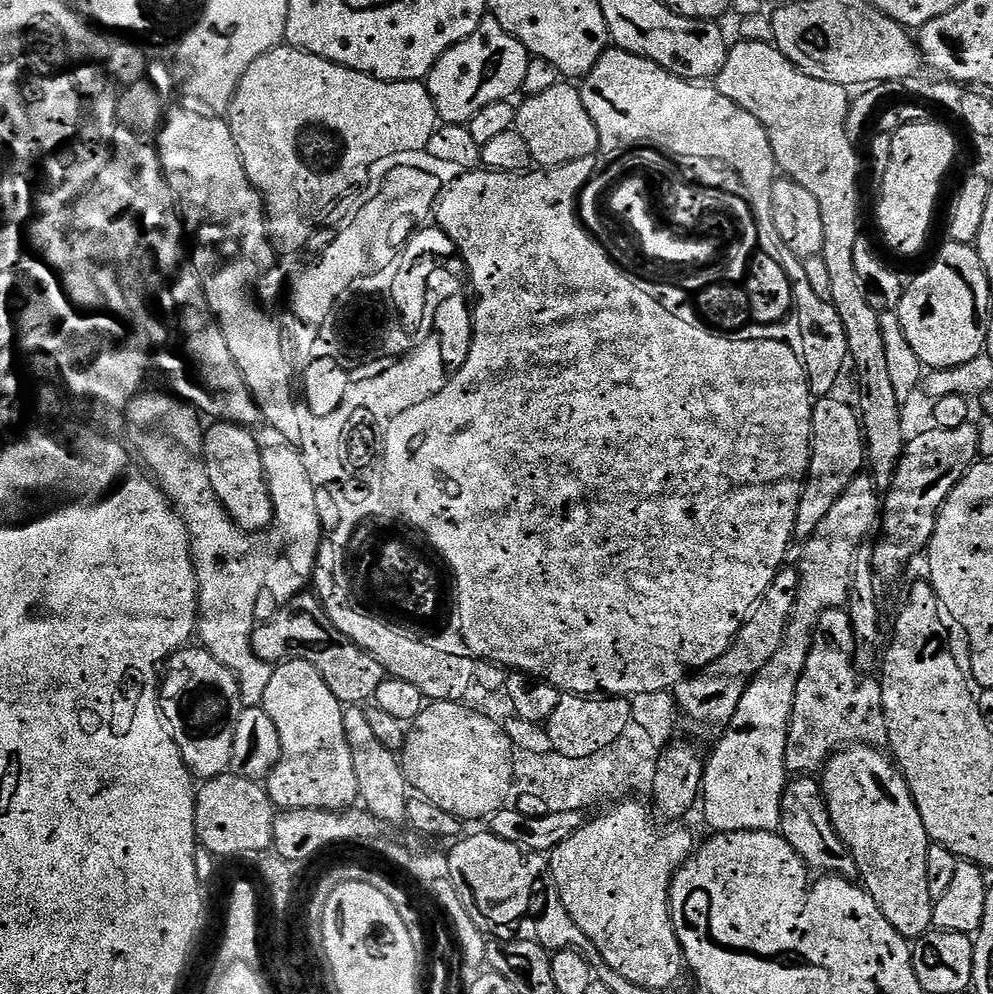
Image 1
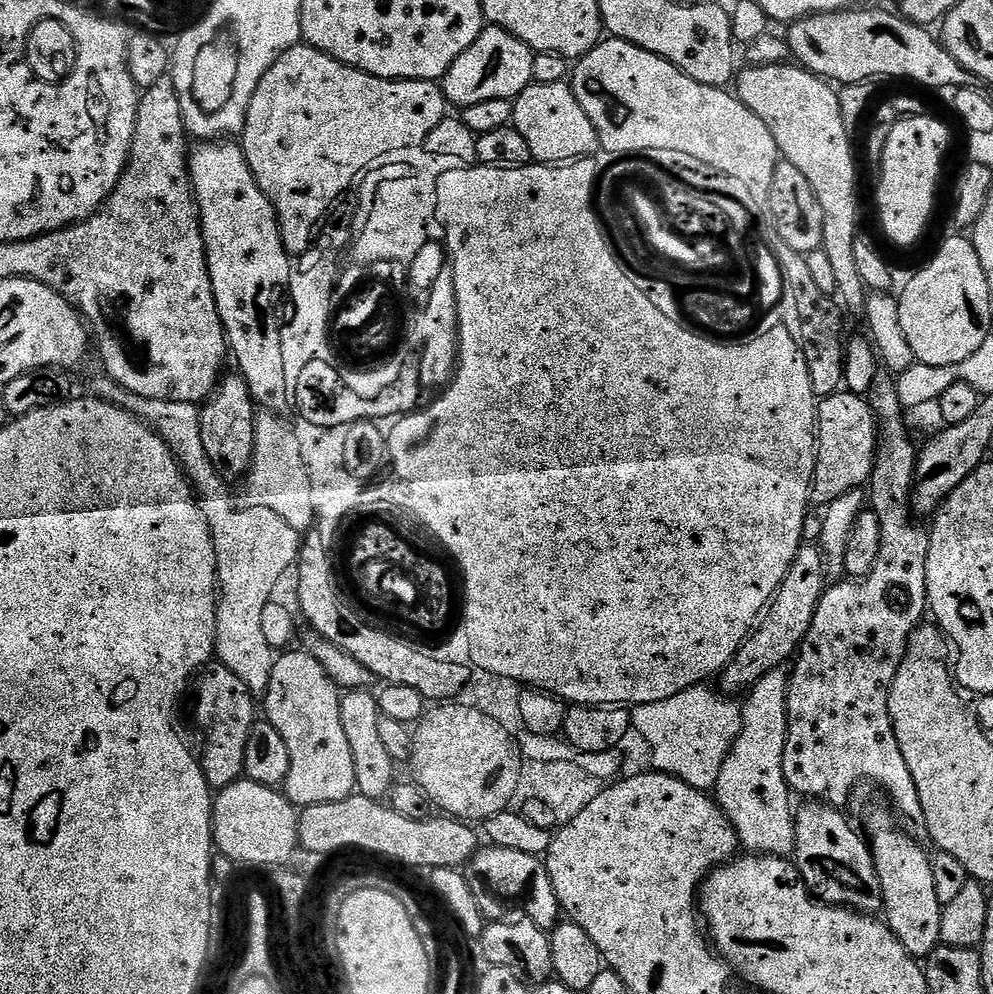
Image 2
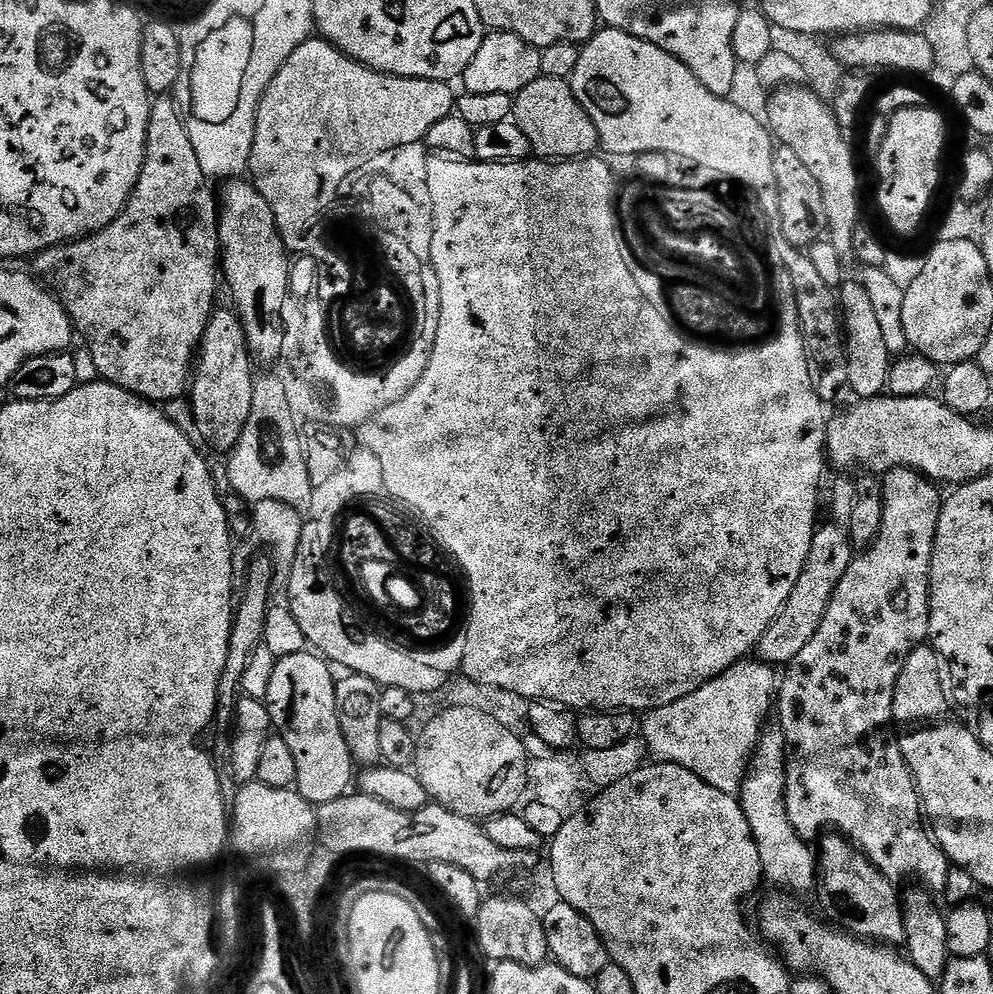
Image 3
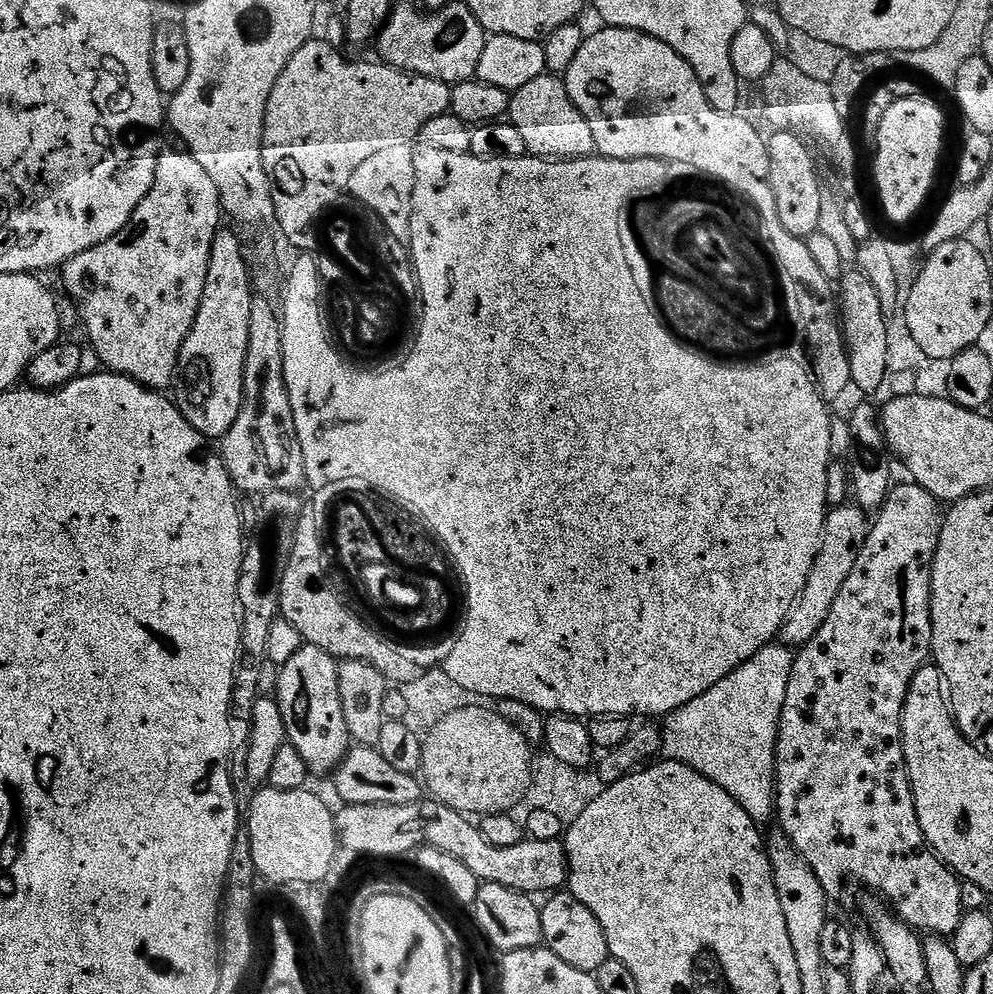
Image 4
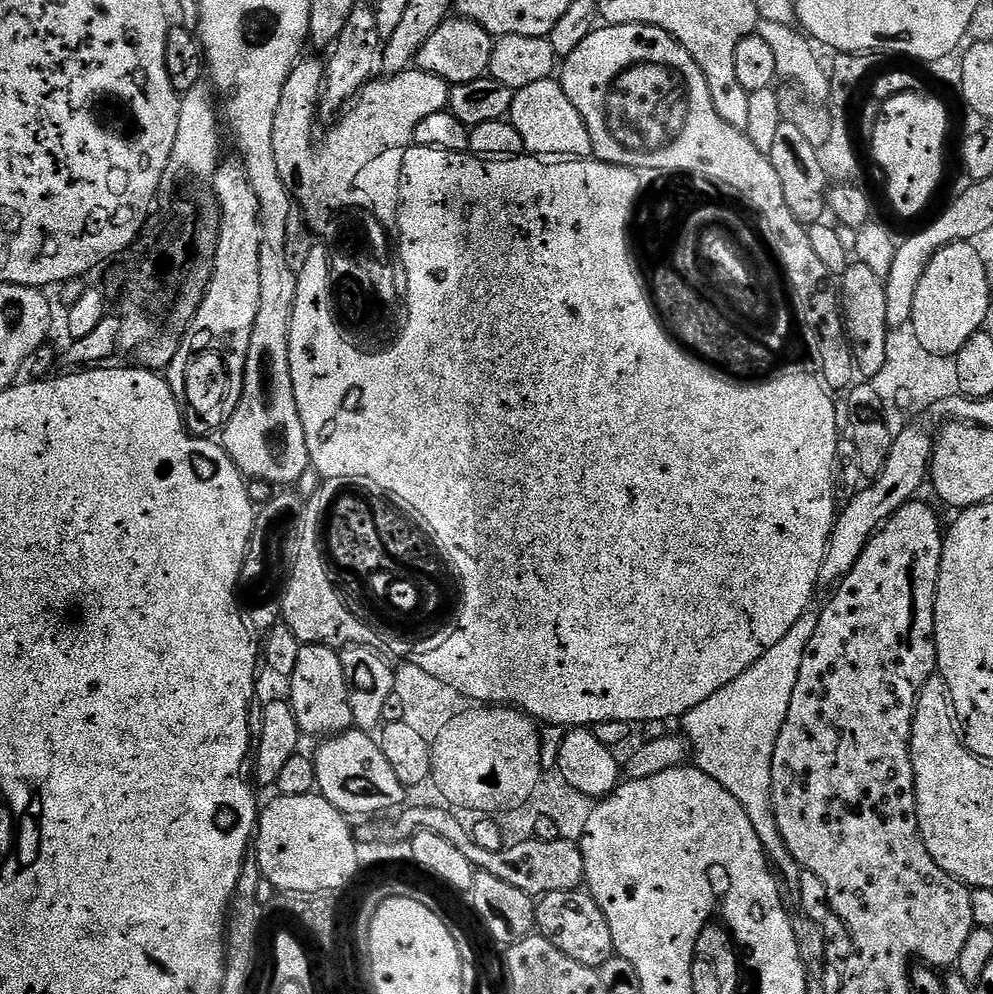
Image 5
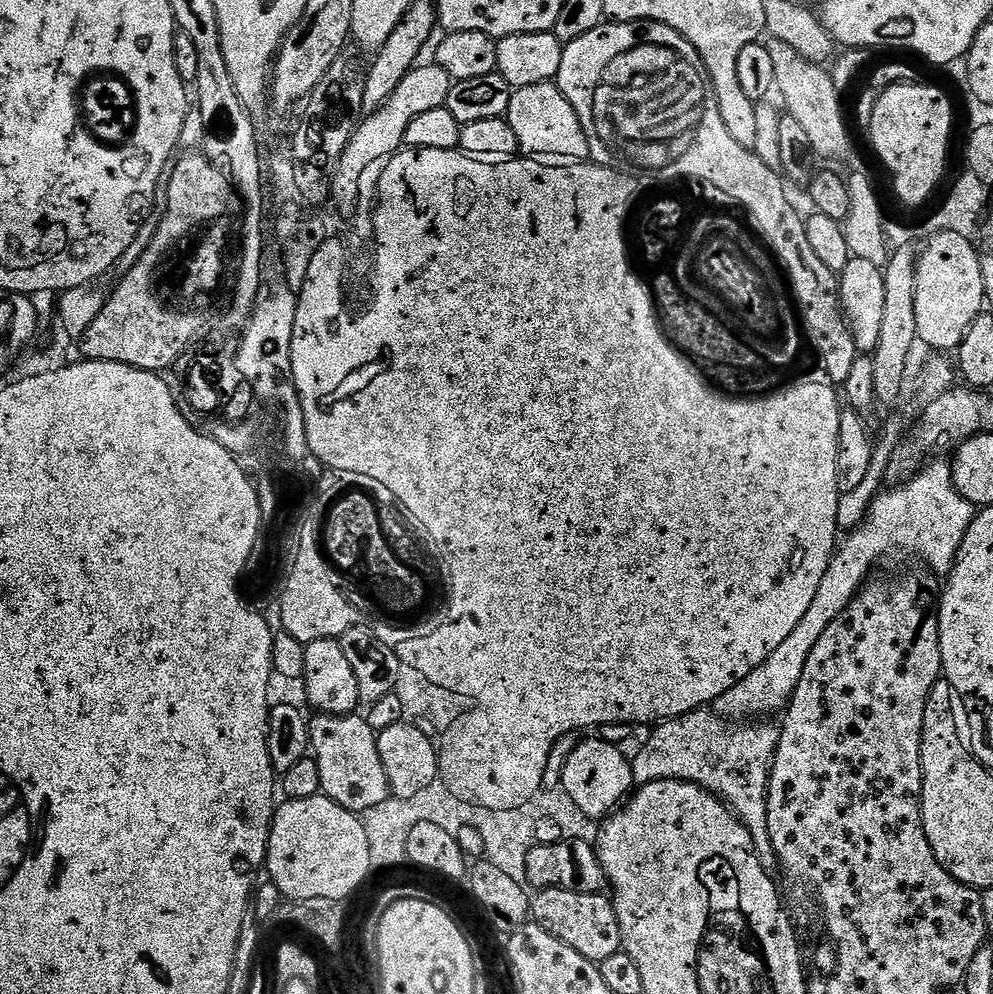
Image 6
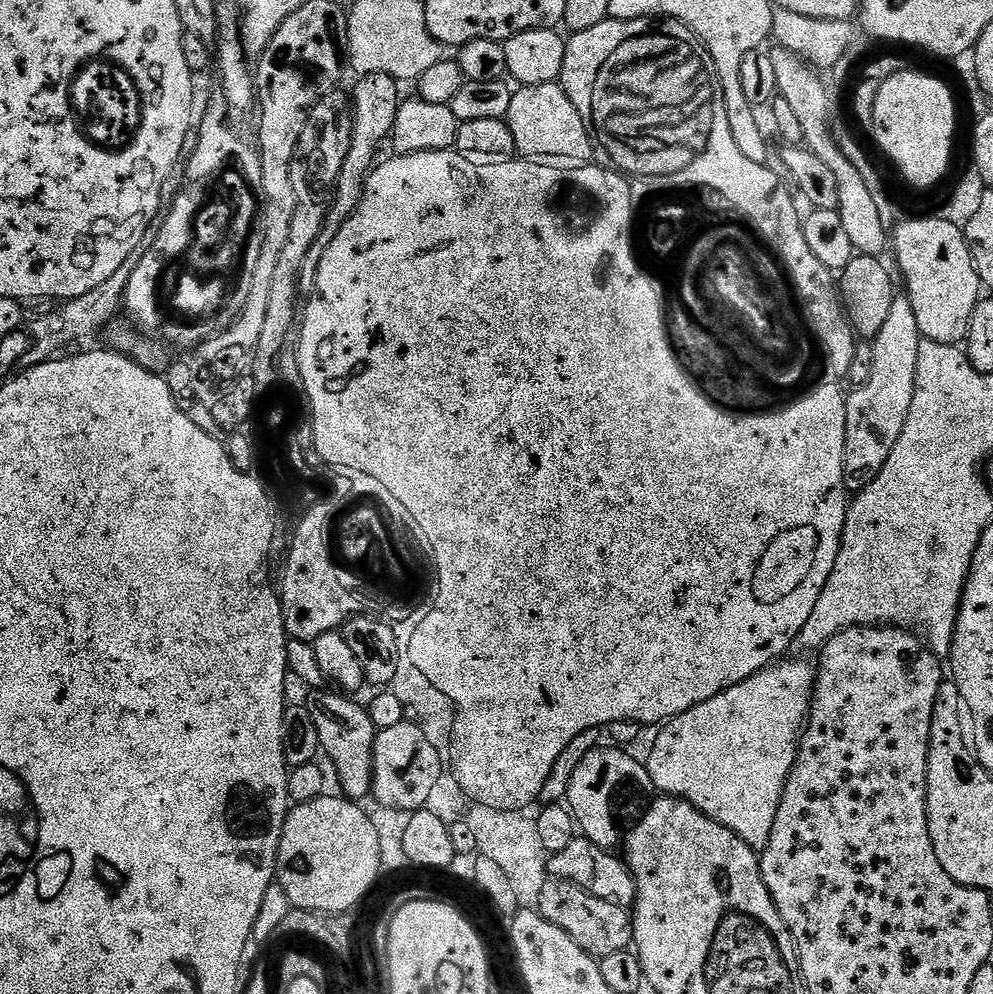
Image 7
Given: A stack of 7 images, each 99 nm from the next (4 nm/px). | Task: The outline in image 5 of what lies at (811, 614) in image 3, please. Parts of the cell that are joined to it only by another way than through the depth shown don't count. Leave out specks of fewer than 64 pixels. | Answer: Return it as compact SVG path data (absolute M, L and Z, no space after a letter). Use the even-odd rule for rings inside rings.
M920 422L909 423L912 424L909 428L895 433L890 456L886 459L882 472L867 486L861 487L860 491L849 499L852 501L845 508L843 505L839 509L836 522L832 525L832 538L828 541L828 549L824 552L824 561L820 567L821 585L835 585L843 580L884 521L889 520L903 504L913 499L919 493L916 491L929 479L934 436L916 423Z

